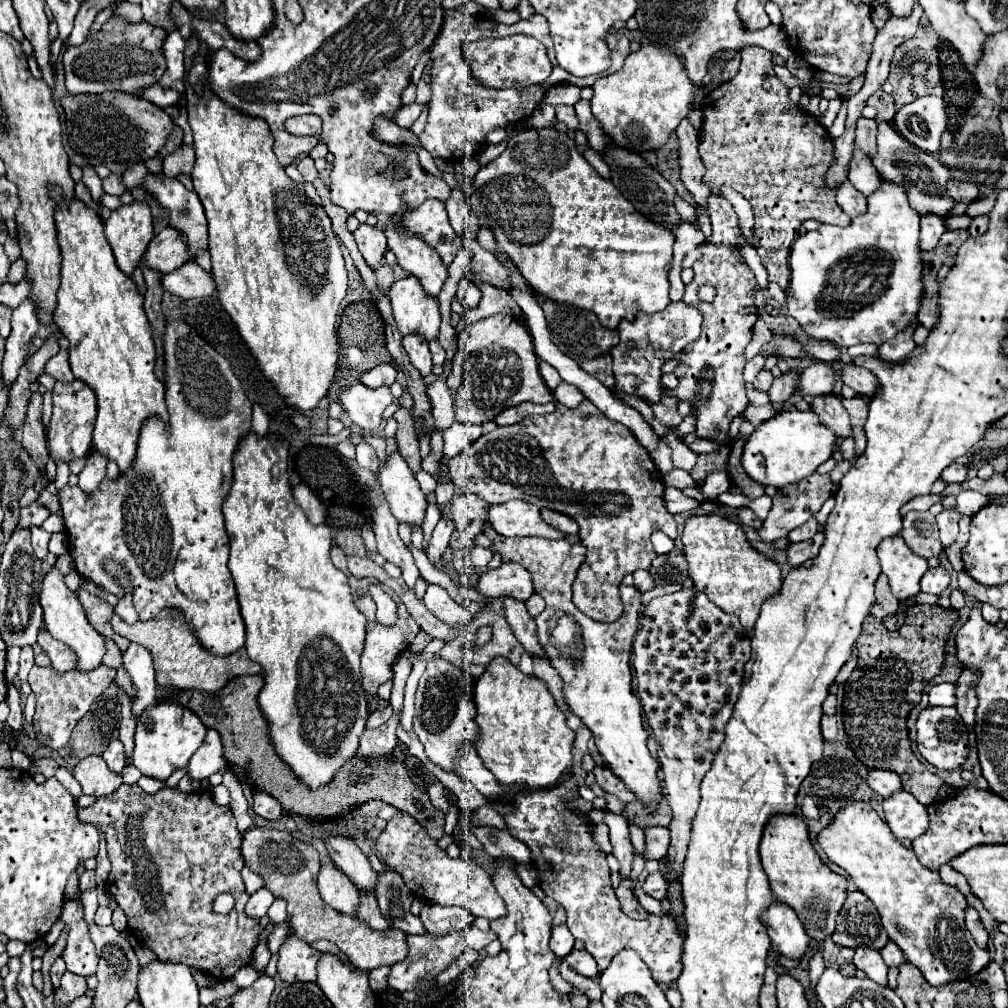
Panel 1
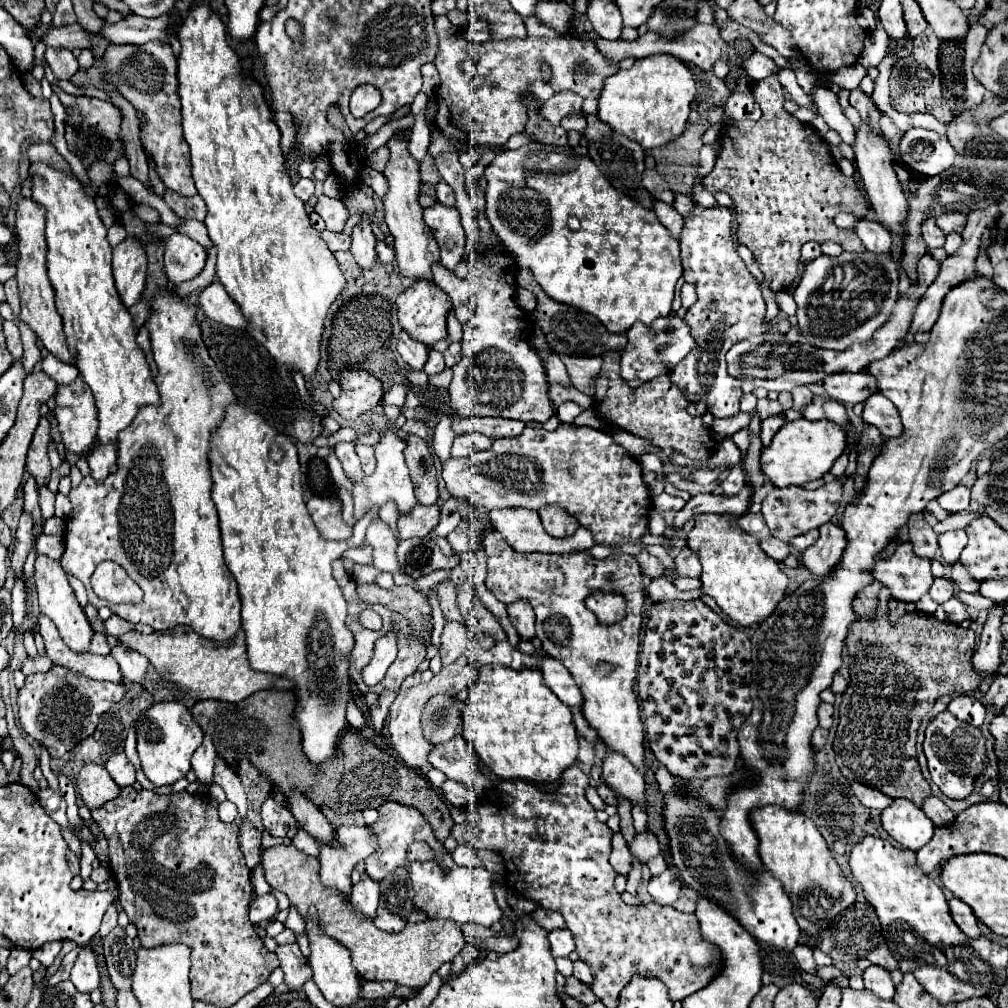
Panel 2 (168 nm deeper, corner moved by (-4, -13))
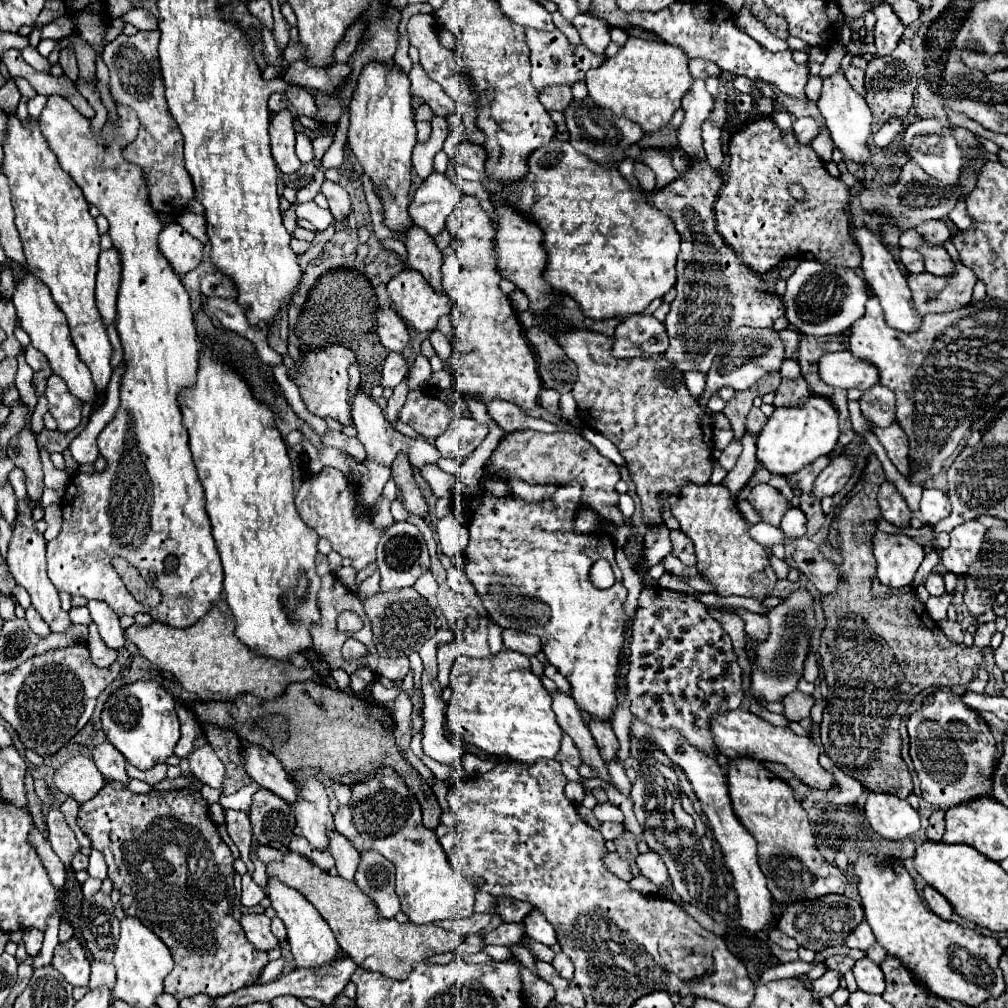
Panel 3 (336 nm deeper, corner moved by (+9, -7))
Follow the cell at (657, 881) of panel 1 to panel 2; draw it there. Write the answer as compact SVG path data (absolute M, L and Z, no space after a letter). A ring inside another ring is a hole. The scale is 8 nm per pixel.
M666 868L662 874L658 876L652 876L650 884L648 884L648 892L652 894L652 898L660 904L674 904L678 894L680 894L680 876L672 870L672 868Z

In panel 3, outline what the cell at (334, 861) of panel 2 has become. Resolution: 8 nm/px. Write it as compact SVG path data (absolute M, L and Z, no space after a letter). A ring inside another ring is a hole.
M307 778L305 786L299 788L299 800L293 806L293 814L309 844L319 852L327 852L329 832L335 832L335 822L329 812L325 788L315 778Z

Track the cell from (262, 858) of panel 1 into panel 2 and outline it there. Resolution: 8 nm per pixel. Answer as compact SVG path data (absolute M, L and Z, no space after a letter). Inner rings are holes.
M280 844L264 850L260 864L266 870L268 884L284 892L300 914L304 914L310 904L318 908L320 926L326 926L326 934L342 942L352 952L354 968L364 980L390 980L410 988L424 988L430 982L432 972L442 964L452 962L452 958L466 944L464 932L452 920L426 920L418 924L406 924L404 930L396 934L378 930L374 922L368 922L368 918L360 918L360 914L352 910L352 904L344 902L344 898L340 898L336 890L328 890L320 882L318 858L296 850L292 844Z

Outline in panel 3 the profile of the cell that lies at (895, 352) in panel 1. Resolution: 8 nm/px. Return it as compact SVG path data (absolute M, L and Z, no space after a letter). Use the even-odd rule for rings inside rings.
M953 262L951 276L935 276L929 272L911 274L907 278L913 292L915 310L925 316L931 312L947 312L965 304L971 304L971 292L977 282L977 276L965 264Z

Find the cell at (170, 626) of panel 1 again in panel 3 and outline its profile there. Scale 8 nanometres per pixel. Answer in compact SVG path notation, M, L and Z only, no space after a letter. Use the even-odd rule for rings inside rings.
M225 600L213 606L213 610L193 626L173 628L161 622L153 622L149 626L133 624L125 630L125 638L139 648L139 654L143 658L147 658L161 670L171 672L187 692L197 694L201 700L227 702L247 692L271 700L275 696L281 696L283 688L287 688L287 684L291 682L313 680L313 670L299 670L289 662L253 656L249 648L245 648L237 640L233 616Z

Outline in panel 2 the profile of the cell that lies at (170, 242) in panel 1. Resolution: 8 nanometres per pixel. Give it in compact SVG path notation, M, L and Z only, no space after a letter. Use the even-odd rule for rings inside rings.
M176 232L166 240L166 252L164 252L164 268L166 268L166 276L172 284L180 284L186 280L196 278L202 268L206 264L206 256L204 256L204 248Z

